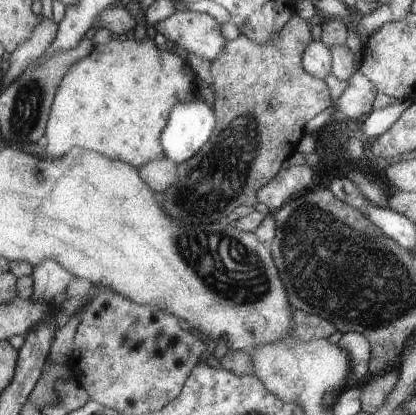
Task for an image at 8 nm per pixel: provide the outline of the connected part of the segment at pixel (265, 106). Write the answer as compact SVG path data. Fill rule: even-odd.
M292 16L292 22L288 22L288 26L284 26L276 38L272 38L272 42L258 44L256 40L238 34L236 40L228 40L224 54L210 62L210 88L214 92L214 110L218 116L216 130L212 138L204 142L204 148L200 154L196 154L196 158L176 166L176 180L164 192L166 202L162 204L170 218L192 226L220 224L226 222L226 218L240 206L254 208L254 204L258 204L256 194L260 194L260 188L266 182L276 178L280 164L294 154L294 146L302 138L304 124L330 106L330 92L324 80L310 76L302 66L302 50L308 46L308 42L312 42L310 30L312 26L308 26L306 20Z

